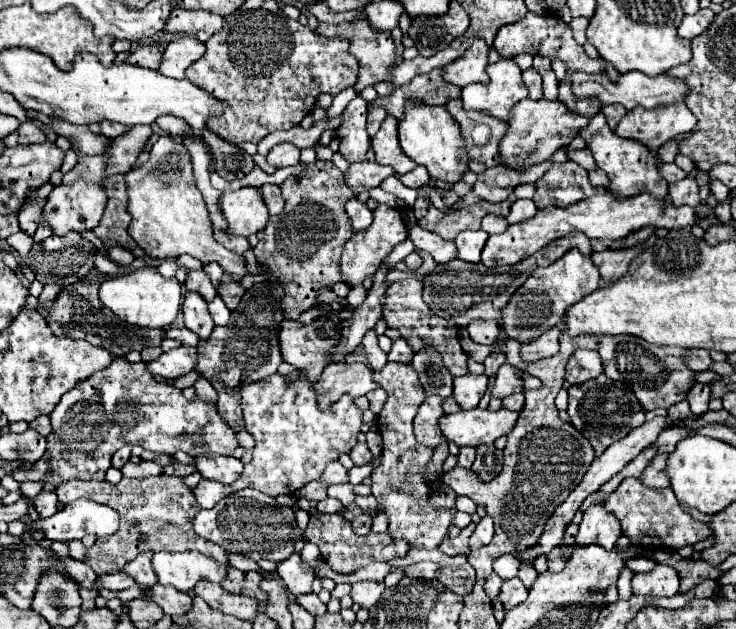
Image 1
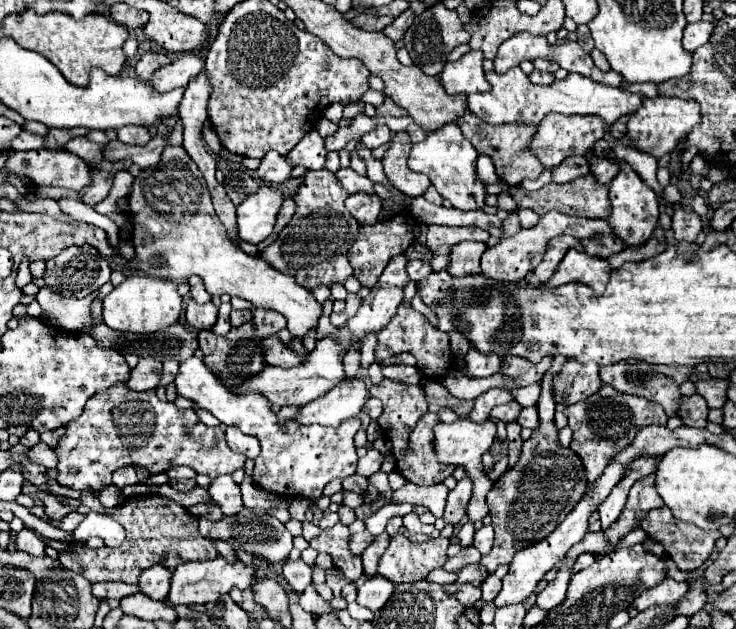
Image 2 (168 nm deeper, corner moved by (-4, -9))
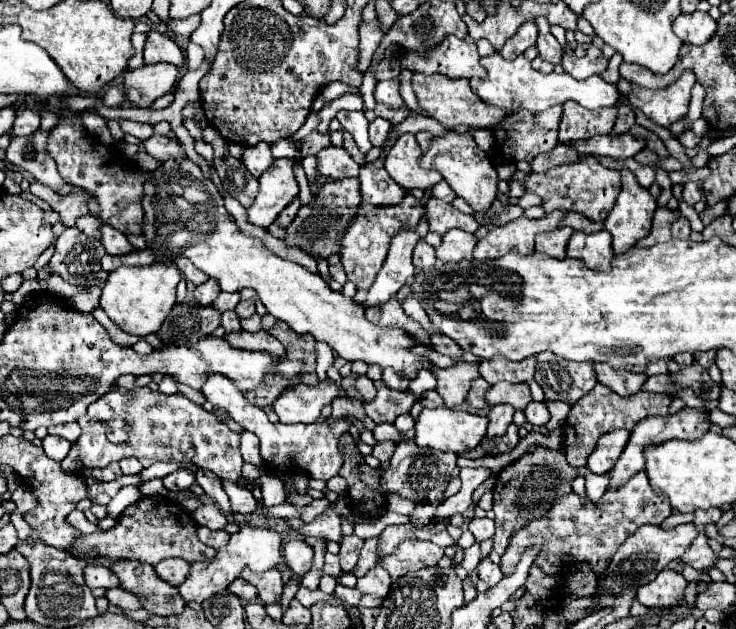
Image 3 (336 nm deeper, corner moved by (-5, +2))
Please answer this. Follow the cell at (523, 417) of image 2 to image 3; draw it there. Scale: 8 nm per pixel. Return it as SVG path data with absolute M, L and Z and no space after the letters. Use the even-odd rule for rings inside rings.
M532 401L532 403L526 407L526 411L524 411L524 413L526 413L528 423L538 425L538 427L546 425L546 423L548 423L548 419L550 419L550 413L548 413L546 405L544 405L544 403L536 403L536 401Z

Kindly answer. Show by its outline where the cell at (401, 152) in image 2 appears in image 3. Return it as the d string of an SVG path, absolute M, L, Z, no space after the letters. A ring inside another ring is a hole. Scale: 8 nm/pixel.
M404 133L398 137L398 141L394 143L394 147L388 151L384 167L388 171L388 175L402 185L404 189L430 189L436 183L442 181L442 175L434 169L424 169L420 167L418 159L420 159L422 151L416 143L416 137L412 133Z

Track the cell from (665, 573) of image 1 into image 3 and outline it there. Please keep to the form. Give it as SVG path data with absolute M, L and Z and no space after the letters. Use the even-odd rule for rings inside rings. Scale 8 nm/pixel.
M670 569L658 573L658 577L638 589L638 601L644 607L658 607L658 609L672 609L682 603L684 589L688 581Z

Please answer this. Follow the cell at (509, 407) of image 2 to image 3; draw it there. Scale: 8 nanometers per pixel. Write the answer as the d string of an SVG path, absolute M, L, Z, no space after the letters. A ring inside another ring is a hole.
M496 405L490 409L488 413L488 433L486 437L502 437L508 429L508 425L512 423L512 415L514 415L514 409L510 409L510 405Z

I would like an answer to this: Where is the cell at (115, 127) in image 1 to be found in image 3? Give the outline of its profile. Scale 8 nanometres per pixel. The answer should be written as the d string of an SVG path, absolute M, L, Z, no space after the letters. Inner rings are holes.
M120 119L118 123L120 123L124 133L134 135L140 141L146 141L146 139L150 139L154 135L154 129L150 125L146 125L146 123L134 123L134 121L126 121L126 119Z

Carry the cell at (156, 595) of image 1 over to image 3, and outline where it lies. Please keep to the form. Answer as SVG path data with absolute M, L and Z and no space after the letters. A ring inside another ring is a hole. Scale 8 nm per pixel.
M118 587L108 589L104 597L106 597L112 605L118 605L120 609L130 609L130 611L132 611L132 609L140 609L140 607L142 607L132 593L126 593L124 589L118 589Z

